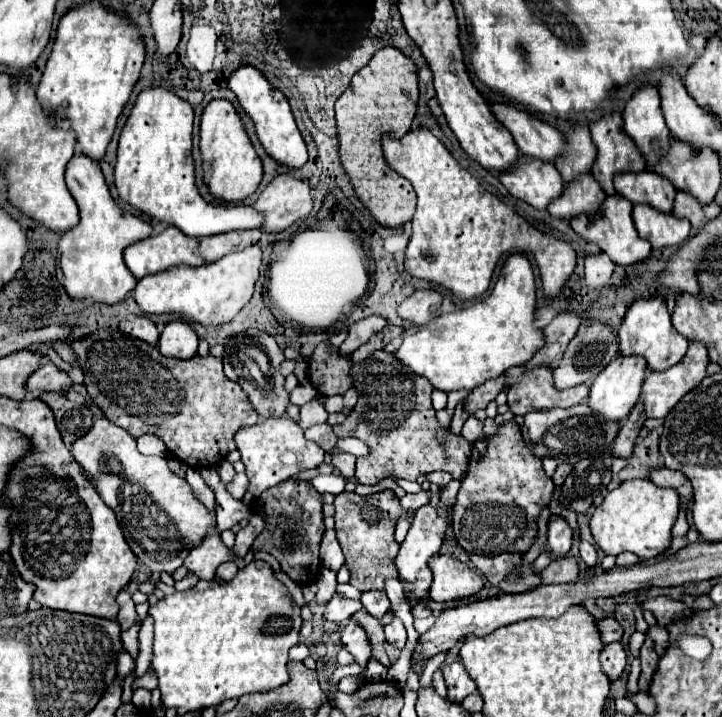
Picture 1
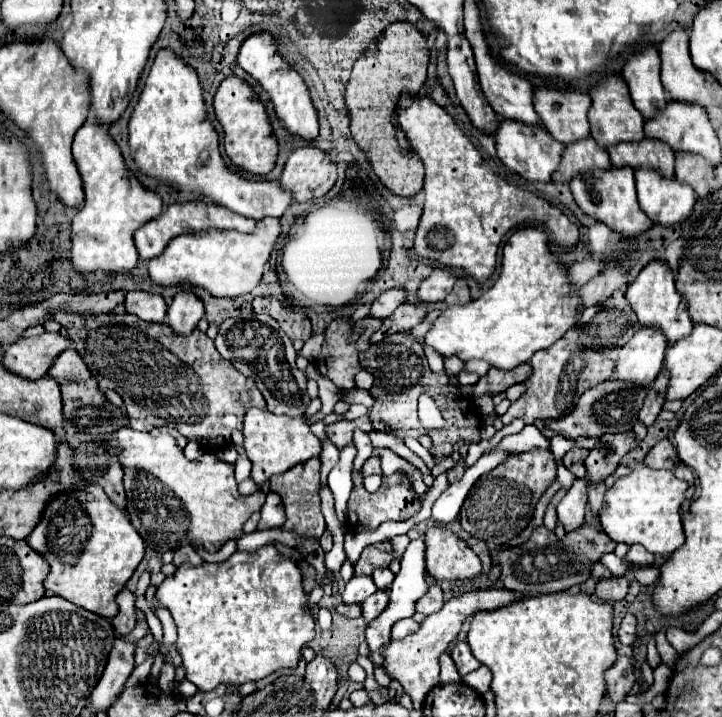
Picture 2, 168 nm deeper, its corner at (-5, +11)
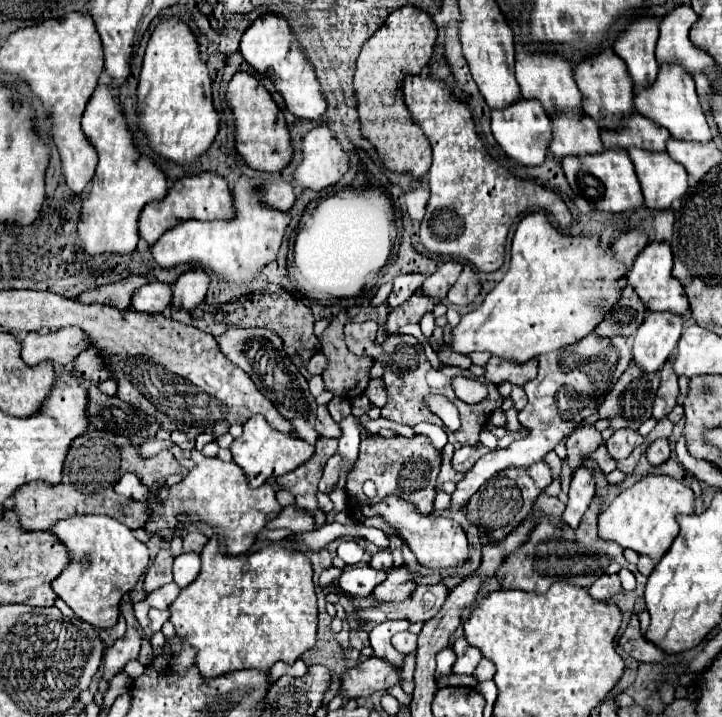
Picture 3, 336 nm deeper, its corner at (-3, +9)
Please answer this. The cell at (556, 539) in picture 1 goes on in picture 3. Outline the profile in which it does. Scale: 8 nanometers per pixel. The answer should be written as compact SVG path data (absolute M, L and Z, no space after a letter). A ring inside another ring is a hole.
M580 466L574 472L574 478L570 482L570 492L568 492L568 502L566 502L566 510L562 514L562 520L570 526L570 528L578 528L584 512L588 510L590 502L594 498L594 478L592 472L584 466Z

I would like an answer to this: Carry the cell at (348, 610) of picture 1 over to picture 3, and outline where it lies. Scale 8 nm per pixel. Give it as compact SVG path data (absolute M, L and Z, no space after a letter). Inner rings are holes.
M356 566L350 568L346 572L342 572L338 586L350 594L352 598L368 598L374 590L374 586L378 586L382 580L386 578L384 572L372 570L372 566Z

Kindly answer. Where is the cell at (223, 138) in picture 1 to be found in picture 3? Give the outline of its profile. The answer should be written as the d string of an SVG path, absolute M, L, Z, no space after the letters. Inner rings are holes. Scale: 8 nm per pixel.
M236 72L226 88L226 102L234 116L234 140L236 152L242 160L260 172L278 172L282 170L292 158L292 144L290 134L286 128L286 120L278 106L274 104L268 90L250 74Z

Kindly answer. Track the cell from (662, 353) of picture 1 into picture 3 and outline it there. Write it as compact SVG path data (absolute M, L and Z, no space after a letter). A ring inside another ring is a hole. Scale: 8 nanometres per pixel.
M652 242L648 244L642 254L634 260L630 272L628 272L628 284L634 286L634 292L644 302L644 306L652 312L674 312L678 316L688 314L688 298L684 294L684 288L678 280L672 278L672 250L668 244Z

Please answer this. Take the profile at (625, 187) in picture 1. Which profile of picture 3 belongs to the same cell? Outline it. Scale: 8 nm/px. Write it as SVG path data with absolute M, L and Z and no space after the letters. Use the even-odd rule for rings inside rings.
M634 112L634 118L622 126L622 130L600 130L602 144L606 150L610 148L642 148L650 152L664 152L666 140L670 138L668 130L662 130L662 126L654 126L654 122L646 122L638 112Z

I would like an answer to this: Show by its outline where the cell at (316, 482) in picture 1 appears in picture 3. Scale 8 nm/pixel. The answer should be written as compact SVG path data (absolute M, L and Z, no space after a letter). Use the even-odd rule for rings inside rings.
M348 416L340 422L342 428L342 438L340 438L340 448L338 454L342 456L342 464L340 464L340 478L344 478L350 468L354 466L356 458L358 458L358 446L360 446L360 430L358 430L358 418L356 416Z

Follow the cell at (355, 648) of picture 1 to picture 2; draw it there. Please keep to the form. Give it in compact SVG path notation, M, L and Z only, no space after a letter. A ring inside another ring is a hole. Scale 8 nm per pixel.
M388 590L374 592L372 596L368 596L368 600L362 602L362 618L366 622L372 622L388 606L388 602L390 602L390 592Z

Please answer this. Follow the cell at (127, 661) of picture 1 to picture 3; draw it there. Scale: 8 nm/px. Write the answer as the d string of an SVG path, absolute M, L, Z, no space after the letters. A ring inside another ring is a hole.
M170 550L158 552L158 556L154 558L152 566L148 568L148 572L144 576L144 592L146 594L172 582L172 560L174 560L174 556L170 554Z

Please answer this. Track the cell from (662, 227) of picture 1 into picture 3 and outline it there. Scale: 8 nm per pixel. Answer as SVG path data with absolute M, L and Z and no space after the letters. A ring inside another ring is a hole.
M630 150L630 160L642 186L648 210L670 210L688 192L688 174L668 154L642 154Z

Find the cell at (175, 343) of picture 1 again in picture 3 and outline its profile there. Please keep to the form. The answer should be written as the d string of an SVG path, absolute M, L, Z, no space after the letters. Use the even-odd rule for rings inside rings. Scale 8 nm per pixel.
M190 270L184 272L176 284L172 286L172 308L192 312L204 302L206 290L208 290L210 278L202 274L202 270Z

